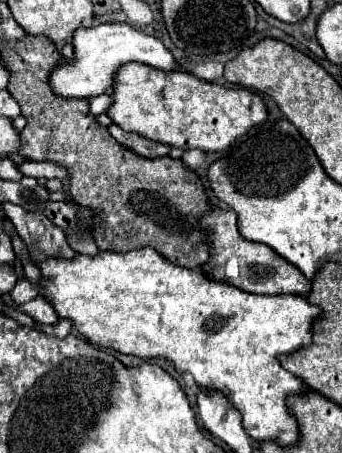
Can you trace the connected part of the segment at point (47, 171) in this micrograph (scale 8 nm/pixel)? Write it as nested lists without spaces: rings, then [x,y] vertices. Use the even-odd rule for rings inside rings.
[[[22,162],[18,164],[18,170],[24,176],[32,176],[32,178],[60,178],[64,186],[68,186],[68,178],[66,178],[68,172],[62,166],[56,166],[54,162]]]

